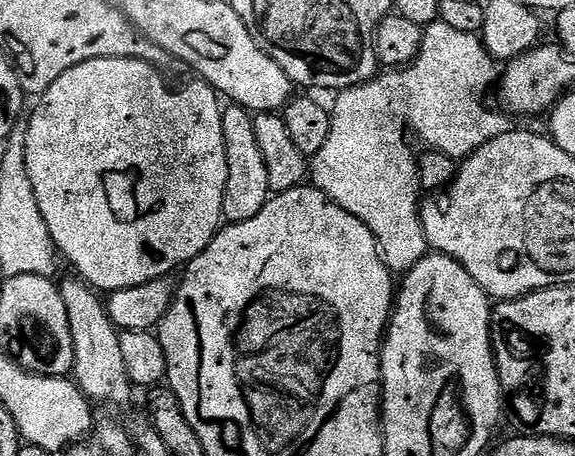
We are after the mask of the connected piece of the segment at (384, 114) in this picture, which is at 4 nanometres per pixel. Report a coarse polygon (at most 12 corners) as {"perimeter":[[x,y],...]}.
{"perimeter":[[436,21],[410,65],[334,96],[310,182],[396,276],[429,254],[424,148],[509,130],[496,60]]}

